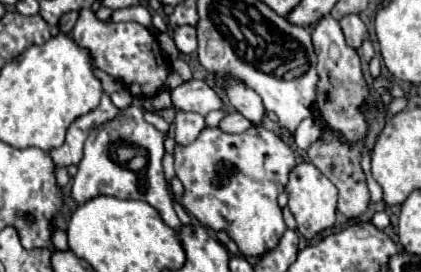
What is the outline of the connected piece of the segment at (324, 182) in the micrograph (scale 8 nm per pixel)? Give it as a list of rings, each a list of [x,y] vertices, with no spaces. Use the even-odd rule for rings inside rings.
[[[303,162],[297,164],[289,174],[289,184],[285,188],[289,192],[289,210],[297,220],[297,232],[303,234],[307,240],[315,238],[323,230],[335,226],[335,212],[337,212],[337,188],[327,180],[313,164]]]

